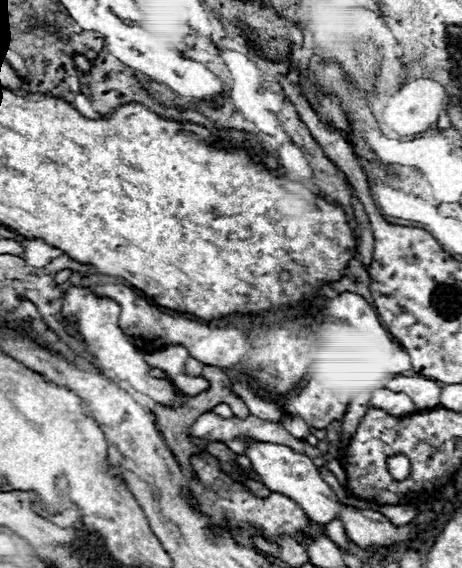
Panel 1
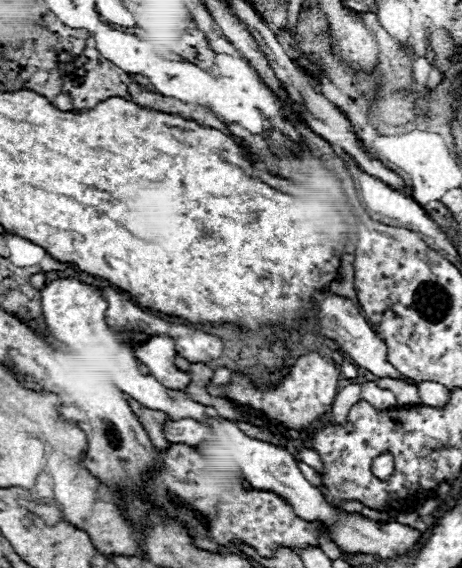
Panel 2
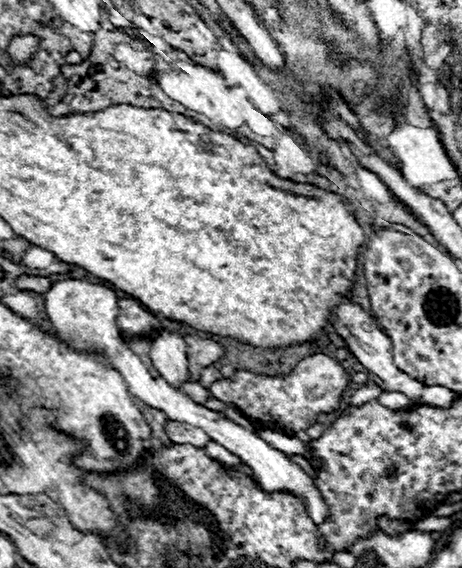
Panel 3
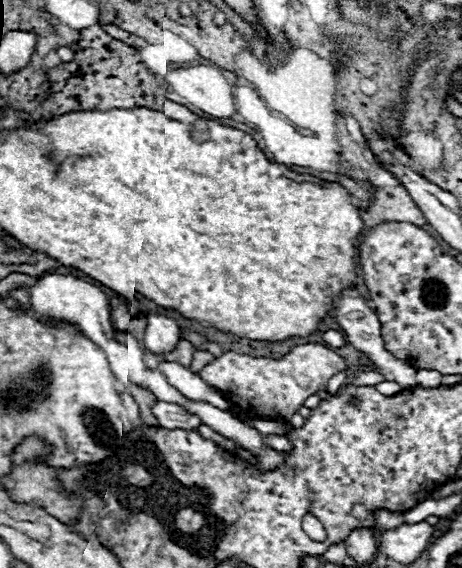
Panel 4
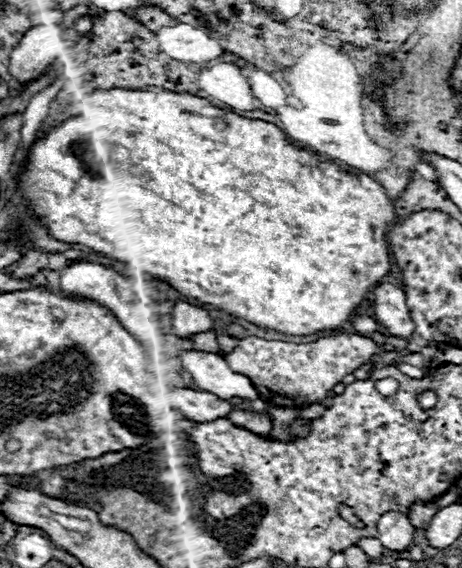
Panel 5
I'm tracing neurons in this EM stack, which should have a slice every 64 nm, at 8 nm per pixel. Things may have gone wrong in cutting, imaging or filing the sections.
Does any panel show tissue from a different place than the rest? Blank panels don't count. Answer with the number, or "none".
none

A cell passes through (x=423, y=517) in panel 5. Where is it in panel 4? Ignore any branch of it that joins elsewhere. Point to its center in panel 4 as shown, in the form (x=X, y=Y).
(x=384, y=520)

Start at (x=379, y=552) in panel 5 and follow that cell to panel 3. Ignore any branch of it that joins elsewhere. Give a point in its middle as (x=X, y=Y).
(x=343, y=559)

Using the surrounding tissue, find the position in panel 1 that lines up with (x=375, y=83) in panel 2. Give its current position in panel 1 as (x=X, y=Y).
(x=390, y=83)

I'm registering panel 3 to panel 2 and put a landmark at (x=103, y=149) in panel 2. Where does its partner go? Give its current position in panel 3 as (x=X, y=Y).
(x=111, y=154)

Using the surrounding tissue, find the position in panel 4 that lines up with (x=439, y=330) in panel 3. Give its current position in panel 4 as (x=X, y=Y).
(x=432, y=318)

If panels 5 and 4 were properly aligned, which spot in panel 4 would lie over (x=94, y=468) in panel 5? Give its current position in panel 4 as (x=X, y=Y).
(x=57, y=476)

